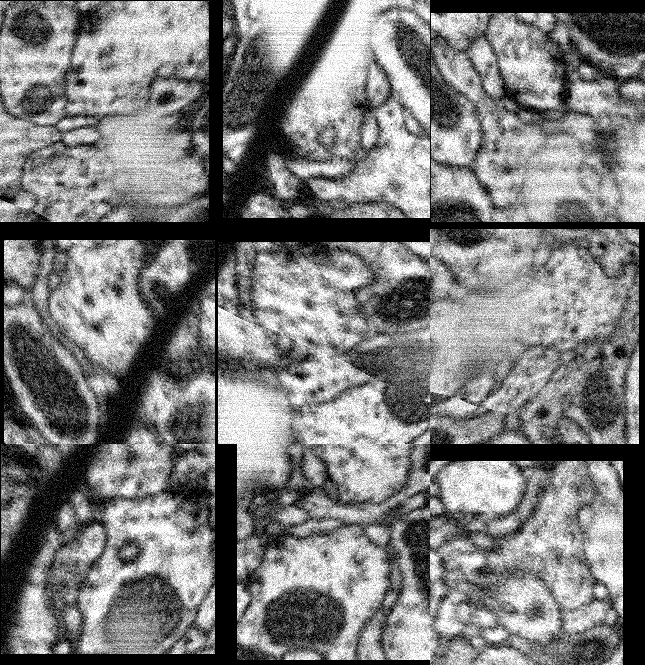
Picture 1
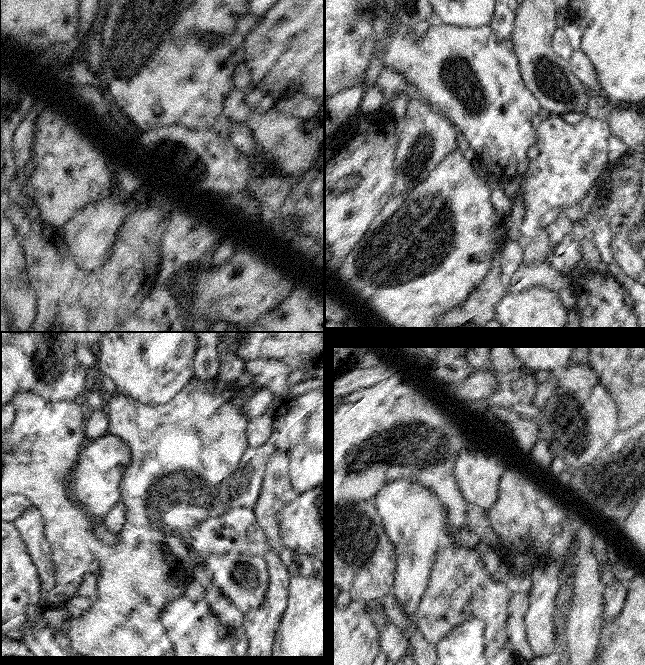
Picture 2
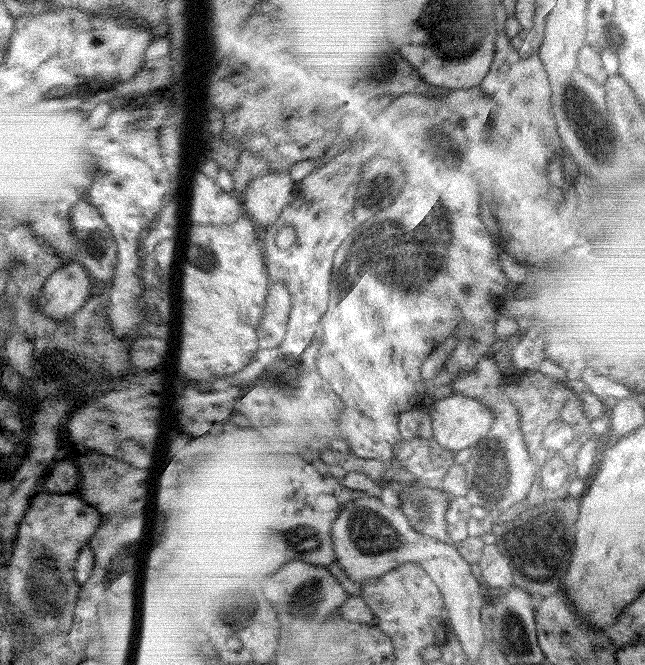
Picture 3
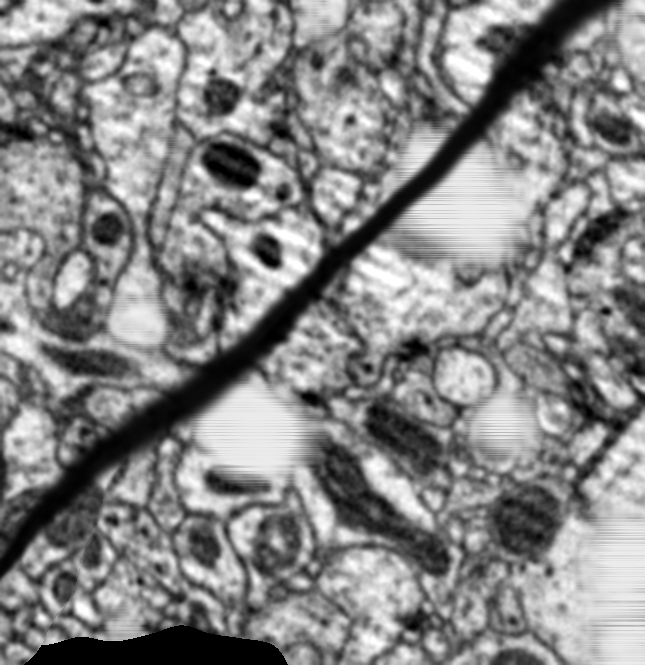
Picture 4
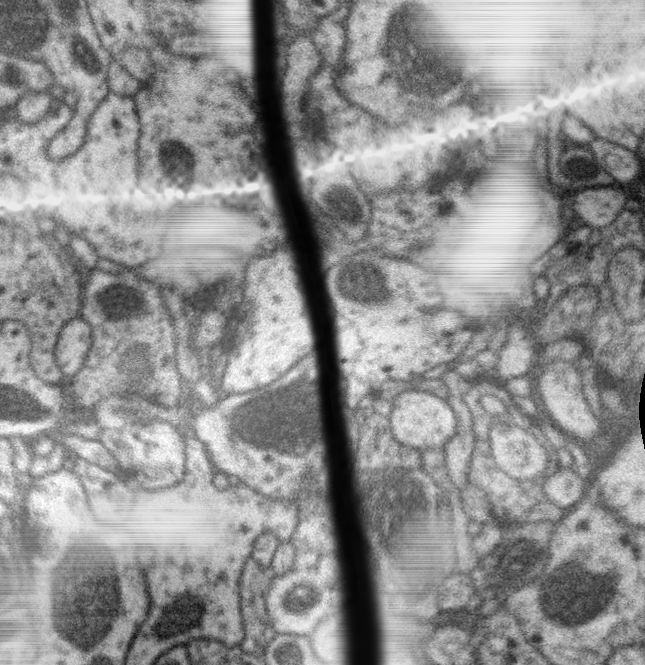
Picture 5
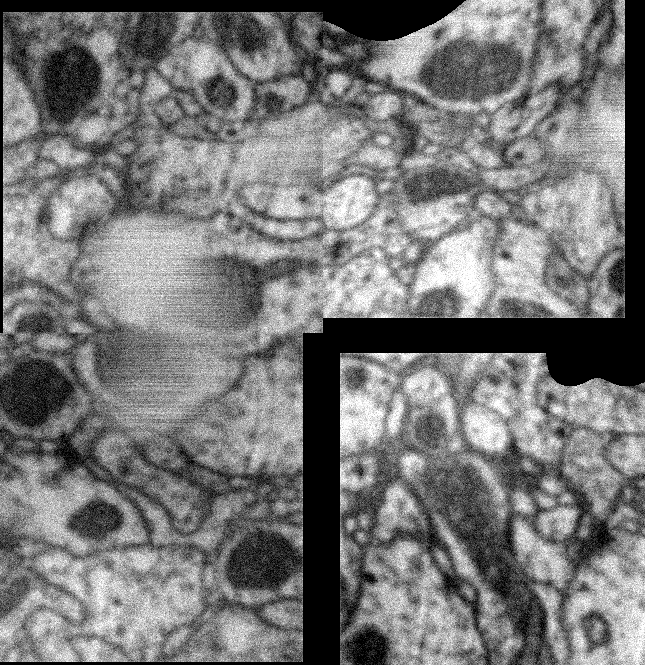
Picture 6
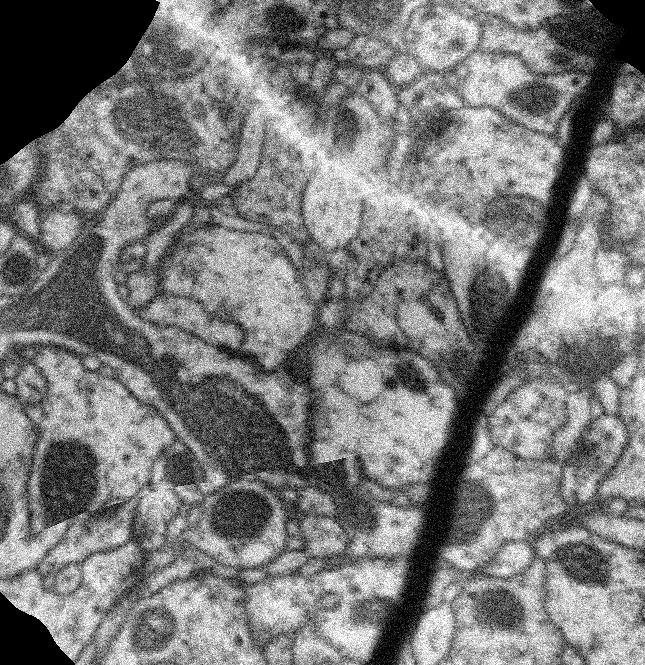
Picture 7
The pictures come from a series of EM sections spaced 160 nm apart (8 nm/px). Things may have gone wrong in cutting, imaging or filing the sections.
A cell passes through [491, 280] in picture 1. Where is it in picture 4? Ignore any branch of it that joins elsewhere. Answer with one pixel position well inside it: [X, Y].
[517, 115]

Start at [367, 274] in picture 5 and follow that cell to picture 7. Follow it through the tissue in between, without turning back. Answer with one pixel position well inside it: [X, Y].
[246, 277]

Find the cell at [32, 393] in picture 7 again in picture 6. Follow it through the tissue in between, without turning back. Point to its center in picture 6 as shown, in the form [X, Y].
[400, 508]

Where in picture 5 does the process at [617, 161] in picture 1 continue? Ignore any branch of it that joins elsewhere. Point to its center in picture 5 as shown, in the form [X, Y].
[600, 53]

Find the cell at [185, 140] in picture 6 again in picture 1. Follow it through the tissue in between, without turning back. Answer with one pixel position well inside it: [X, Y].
[141, 611]

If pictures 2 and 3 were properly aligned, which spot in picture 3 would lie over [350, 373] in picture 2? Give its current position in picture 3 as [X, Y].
[305, 440]

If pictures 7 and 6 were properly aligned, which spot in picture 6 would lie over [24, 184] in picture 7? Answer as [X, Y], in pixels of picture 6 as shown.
[481, 364]

